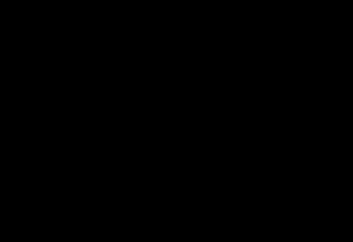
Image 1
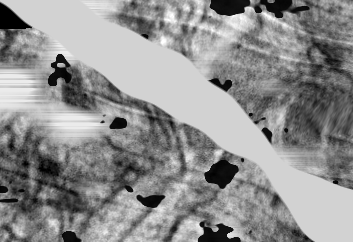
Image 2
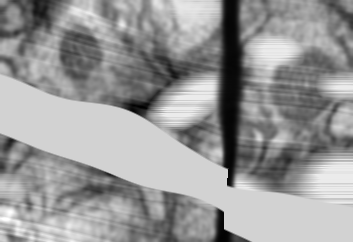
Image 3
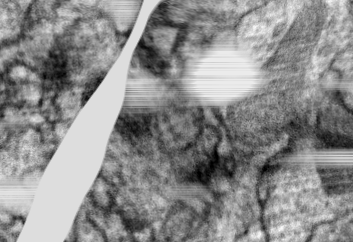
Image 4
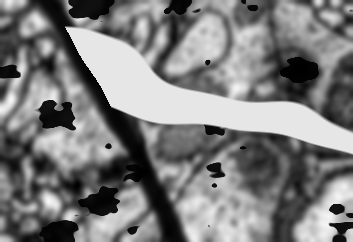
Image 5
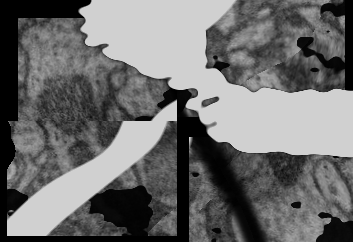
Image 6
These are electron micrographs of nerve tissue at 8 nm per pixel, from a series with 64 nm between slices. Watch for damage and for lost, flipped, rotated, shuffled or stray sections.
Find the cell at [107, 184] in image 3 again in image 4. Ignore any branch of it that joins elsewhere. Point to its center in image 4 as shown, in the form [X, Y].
[198, 206]

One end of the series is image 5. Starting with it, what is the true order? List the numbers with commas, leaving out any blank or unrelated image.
5, 2, 4, 3, 6

